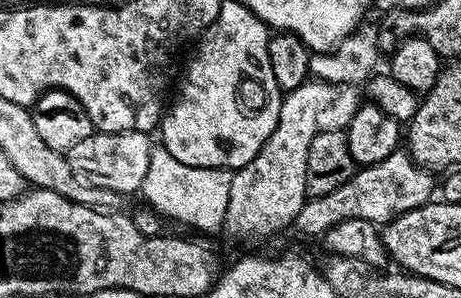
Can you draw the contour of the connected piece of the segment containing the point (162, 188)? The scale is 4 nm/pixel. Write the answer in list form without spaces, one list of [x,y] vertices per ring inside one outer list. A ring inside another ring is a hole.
[[[161,147],[151,148],[150,162],[148,163],[148,175],[144,175],[144,183],[142,184],[140,193],[141,196],[146,196],[146,201],[154,209],[159,209],[162,213],[170,213],[171,217],[179,221],[182,225],[187,225],[190,229],[199,229],[202,233],[219,232],[224,223],[224,215],[228,211],[228,193],[232,191],[232,179],[234,178],[233,172],[229,169],[205,169],[204,167],[188,167],[188,163],[180,163],[180,159],[172,159],[172,155],[168,155],[168,151]]]

